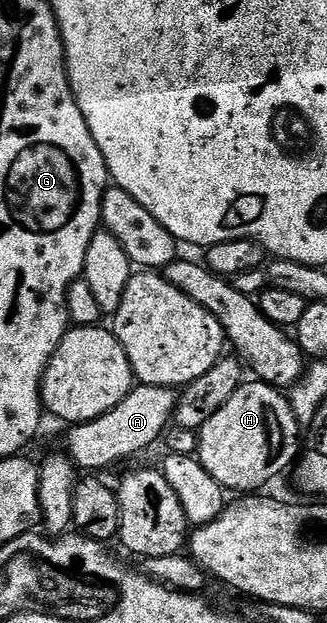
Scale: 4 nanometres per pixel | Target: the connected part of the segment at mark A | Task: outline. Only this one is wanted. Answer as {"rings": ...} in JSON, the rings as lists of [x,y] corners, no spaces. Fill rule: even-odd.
{"rings":[[[135,385],[127,396],[109,413],[97,417],[88,423],[70,428],[67,435],[66,454],[76,468],[87,473],[103,473],[106,467],[119,463],[122,459],[131,459],[142,453],[146,447],[164,438],[169,424],[175,418],[177,395],[170,387],[157,385]]]}

